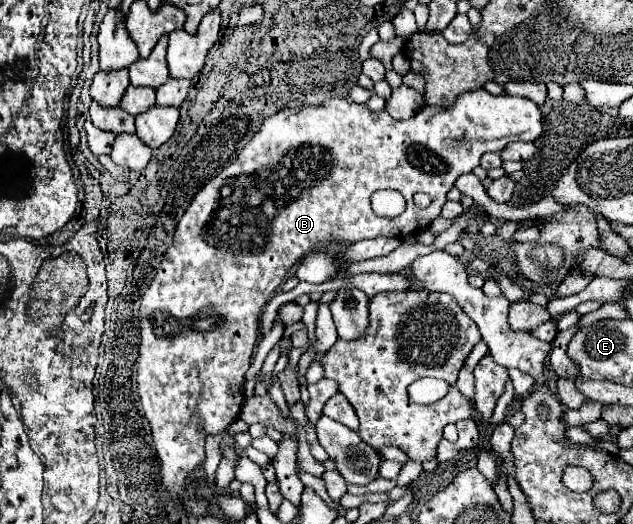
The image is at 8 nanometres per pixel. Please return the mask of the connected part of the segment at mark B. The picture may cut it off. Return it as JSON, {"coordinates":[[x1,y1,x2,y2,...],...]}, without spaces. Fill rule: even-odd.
{"coordinates":[[483,88,461,94,455,100,455,104,449,106,449,108,425,106,421,112,417,112,413,118,408,120,395,120,385,110,373,112,365,104,355,104,355,102,345,100,345,98,333,98,333,100,325,100,323,104,305,106,305,108,297,108,297,110,285,108,285,110,265,118,261,122,259,130,253,134,253,138,245,144,245,148,241,152,237,152,237,158,233,158,229,162,229,166,225,166,217,176,213,176,193,196,189,208,185,210,183,218,177,224,177,232,173,236,173,244,167,248,167,252,165,252,165,256,161,260,161,266,157,268,157,274,151,280,151,284,149,284,145,296,143,296,143,304,141,304,141,310,139,310,141,344,139,344,139,358,137,358,137,390,139,390,139,398,141,398,141,406,143,406,145,418,149,420,149,426,151,426,151,432,153,432,153,442,155,442,155,448,157,448,157,456,161,460,161,482,167,488,167,492,171,494,171,498,173,500,181,498,183,488,185,488,185,478,189,476,189,472,195,466,199,466,205,460,205,436,209,436,209,434,215,436,215,434,225,432,227,426,239,416,241,404,243,404,243,398,245,398,243,396,243,380,245,380,245,372,247,372,247,368,251,364,251,354,253,354,253,348,255,348,255,342,257,342,257,334,259,334,259,324,257,322,261,318,261,310,269,302,269,298,275,294,275,290,281,286,281,282,289,276,293,266,301,260,301,256,307,256,311,252,317,252,321,248,325,250,325,248,331,248,331,246,337,248,337,250,343,250,343,248,347,248,347,246,351,246,351,244,355,244,355,242,359,242,363,238,397,236,399,240,407,240,413,232,429,228,429,224,439,216,441,206,445,204,445,194,455,186,455,180,459,176,463,176,463,174,471,172,475,166,479,166,479,158,481,158,483,152,499,152,509,142,517,142,517,140,533,142,533,140,537,140,541,136,541,132,543,132,541,110,539,110,539,106,535,102,531,102,527,98,515,98,515,96,509,96,509,94,493,96,487,90,483,90],[381,188,393,188,393,190,399,190,405,196,407,210,401,216,389,220,389,218,379,218,379,216,373,214,369,196,375,190,381,190],[415,192,429,194,433,202,427,208,413,206,413,194]]}

